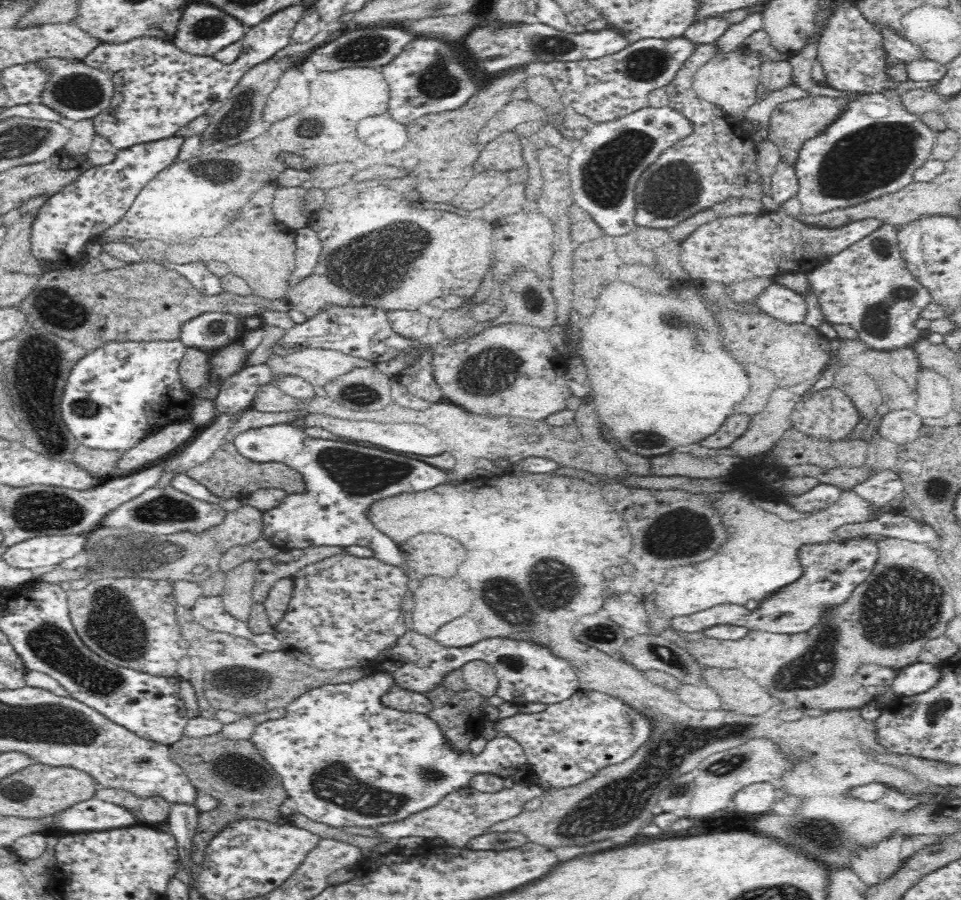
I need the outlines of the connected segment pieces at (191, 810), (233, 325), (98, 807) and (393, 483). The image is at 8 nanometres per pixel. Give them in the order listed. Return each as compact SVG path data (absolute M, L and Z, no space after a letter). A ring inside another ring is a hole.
M173 804L169 820L166 822L170 832L177 840L181 853L185 856L191 852L193 838L197 831L198 812L194 805Z
M227 311L202 313L183 324L178 339L187 348L193 347L200 351L222 349L243 333L242 322L241 317Z
M94 796L60 812L60 816L52 820L52 828L66 832L100 832L141 825L139 814L138 817L126 808L104 802Z
M292 422L244 430L236 434L233 443L244 458L262 463L282 463L302 474L307 489L303 494L289 495L278 506L263 512L262 538L281 550L311 546L366 546L374 551L378 560L401 567L405 563L402 562L404 558L400 554L400 547L372 524L368 509L375 502L388 497L435 488L448 478L448 472L430 466L418 457L364 447L348 440L312 438L302 427L294 426Z

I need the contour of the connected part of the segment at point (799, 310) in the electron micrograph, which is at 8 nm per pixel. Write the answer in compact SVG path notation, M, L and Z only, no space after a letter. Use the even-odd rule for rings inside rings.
M774 283L767 286L756 299L756 310L763 311L782 322L796 324L806 320L806 299L798 291Z

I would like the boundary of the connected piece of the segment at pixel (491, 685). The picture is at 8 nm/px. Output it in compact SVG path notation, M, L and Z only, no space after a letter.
M481 660L468 661L461 671L468 688L491 702L497 702L500 682L491 664Z

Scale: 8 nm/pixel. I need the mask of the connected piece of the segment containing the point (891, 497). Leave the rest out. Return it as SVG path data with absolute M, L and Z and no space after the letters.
M887 468L876 470L868 480L852 488L858 496L880 510L884 504L897 502L904 495L904 483L898 473Z

